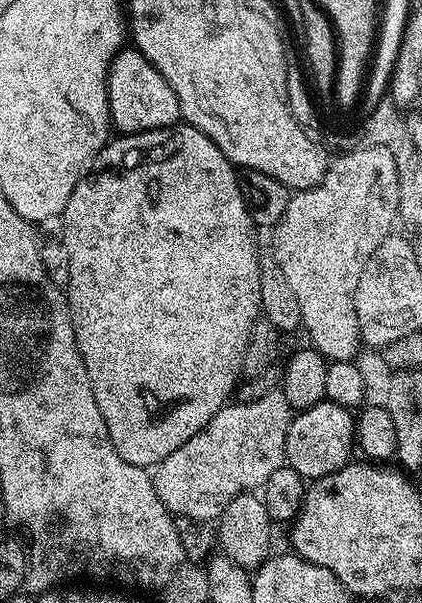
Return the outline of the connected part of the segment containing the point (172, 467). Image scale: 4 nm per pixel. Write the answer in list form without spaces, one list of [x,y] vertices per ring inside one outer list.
[[[282,390],[265,394],[257,402],[225,406],[185,446],[173,450],[154,469],[157,498],[176,517],[218,521],[235,496],[262,489],[269,474],[285,464],[285,438],[292,415]]]

